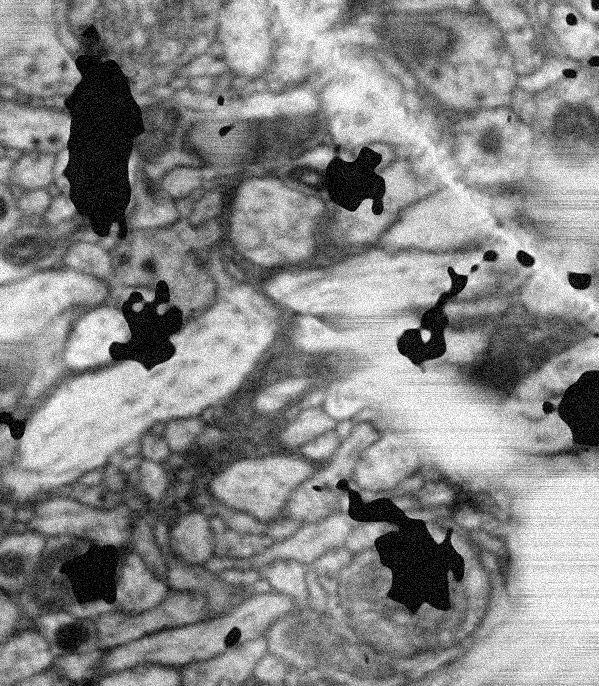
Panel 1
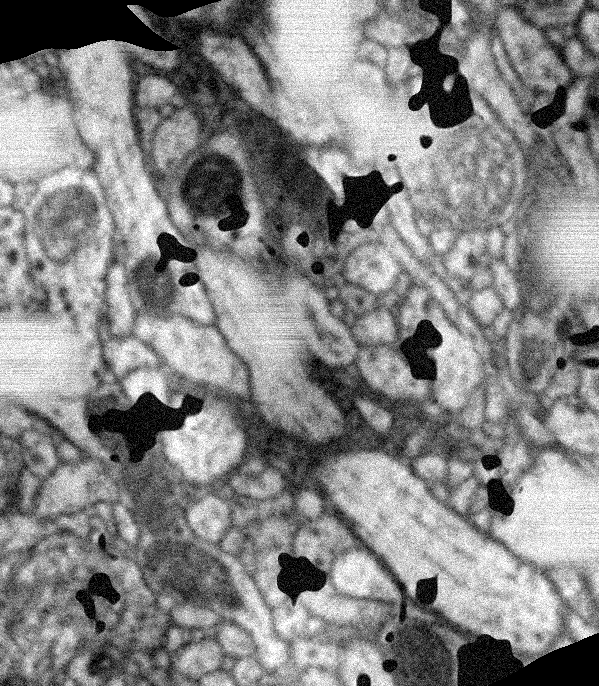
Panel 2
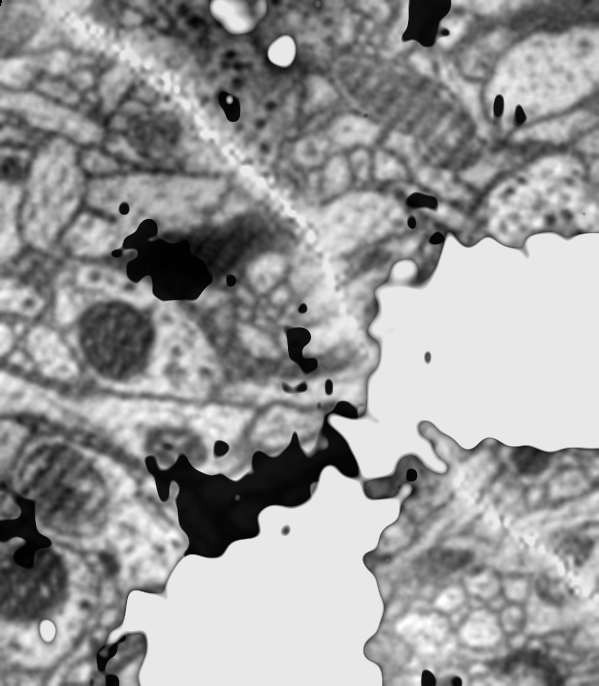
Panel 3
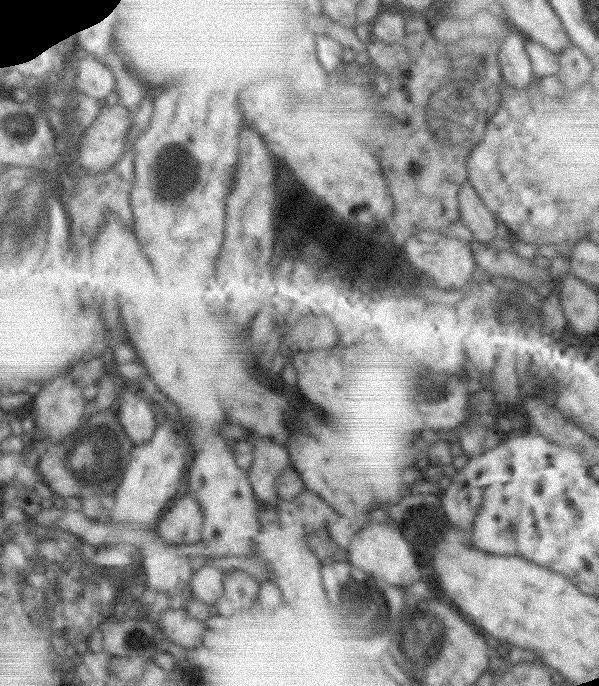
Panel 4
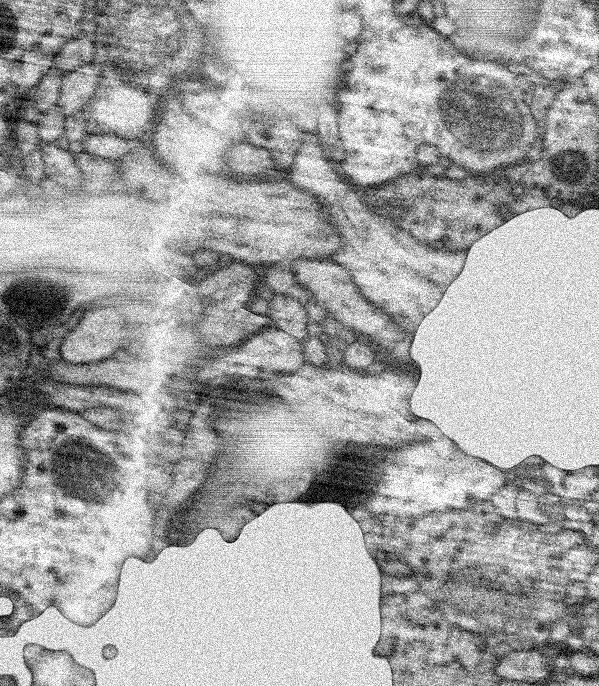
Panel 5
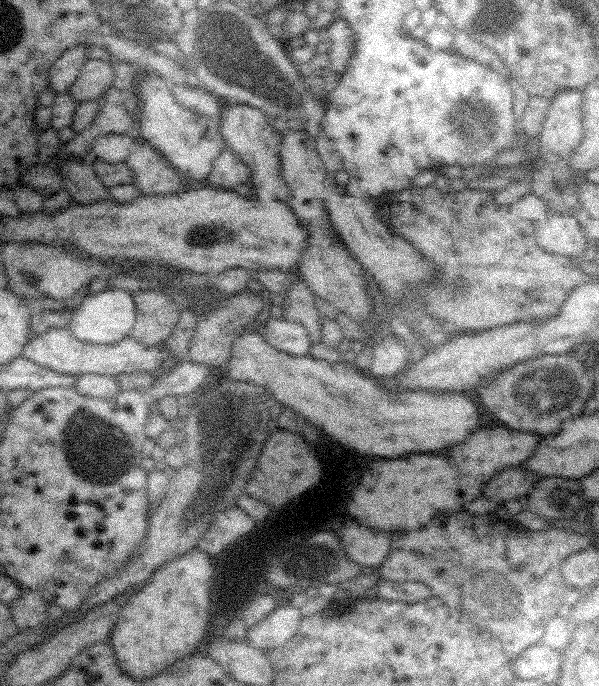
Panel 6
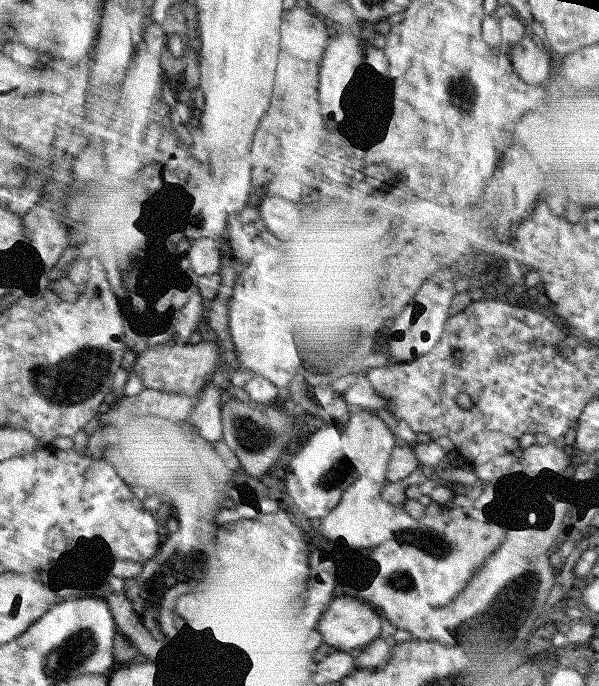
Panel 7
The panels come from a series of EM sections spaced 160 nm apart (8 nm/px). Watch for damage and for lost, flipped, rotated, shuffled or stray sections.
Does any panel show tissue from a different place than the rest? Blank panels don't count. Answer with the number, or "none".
7

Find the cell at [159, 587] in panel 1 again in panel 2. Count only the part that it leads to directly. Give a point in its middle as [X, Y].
[572, 424]

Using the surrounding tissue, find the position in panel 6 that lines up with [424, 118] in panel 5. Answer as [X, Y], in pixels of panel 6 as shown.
[418, 135]

